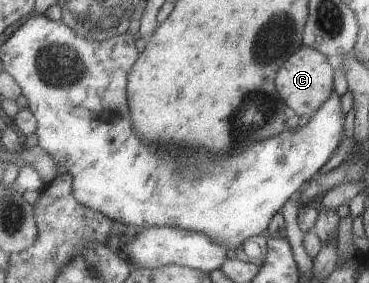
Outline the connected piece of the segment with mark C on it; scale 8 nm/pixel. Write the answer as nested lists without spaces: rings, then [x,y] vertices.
[[[302,45],[277,69],[274,85],[289,113],[296,114],[300,122],[308,118],[323,104],[333,90],[333,67],[326,56],[314,48]]]

